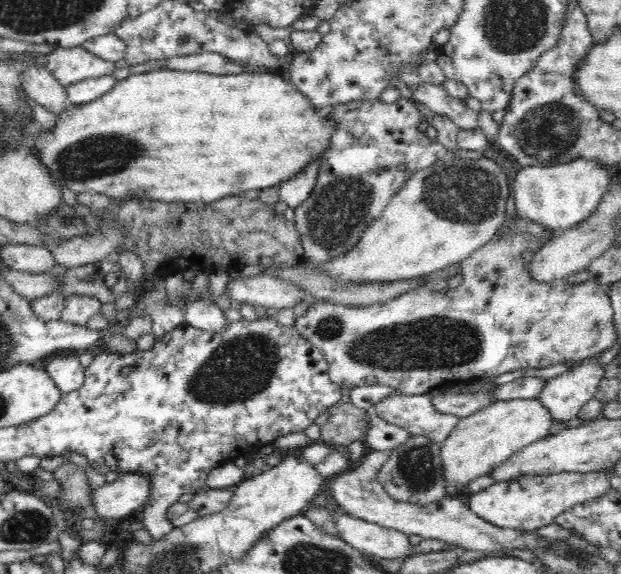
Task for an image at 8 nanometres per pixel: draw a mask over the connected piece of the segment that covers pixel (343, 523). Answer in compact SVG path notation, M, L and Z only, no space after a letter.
M332 498L327 499L325 507L333 516L340 538L349 546L379 558L409 558L412 545L407 534L347 515Z

